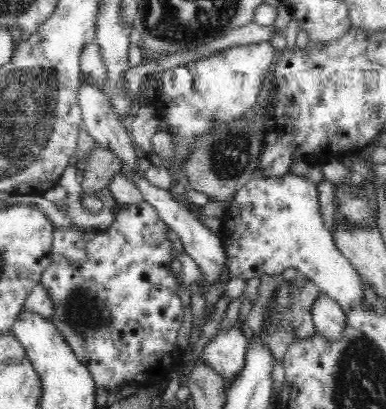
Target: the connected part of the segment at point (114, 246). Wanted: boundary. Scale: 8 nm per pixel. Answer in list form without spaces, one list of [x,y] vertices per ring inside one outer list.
[[[146,201],[138,204],[129,204],[120,206],[115,212],[113,223],[108,228],[101,231],[100,229],[77,227],[61,227],[57,225],[53,232],[52,241],[52,264],[44,270],[42,278],[40,278],[39,286],[48,293],[48,297],[54,303],[50,321],[54,324],[54,329],[58,333],[62,333],[62,338],[68,343],[68,346],[74,351],[76,358],[88,367],[92,373],[95,386],[97,388],[106,388],[108,392],[116,392],[117,390],[128,390],[140,382],[151,382],[152,376],[159,370],[166,370],[175,365],[175,361],[170,352],[176,347],[178,330],[182,324],[183,306],[182,298],[178,295],[178,280],[172,272],[170,272],[170,264],[172,262],[172,250],[176,246],[168,239],[168,225],[159,217],[158,211]]]

